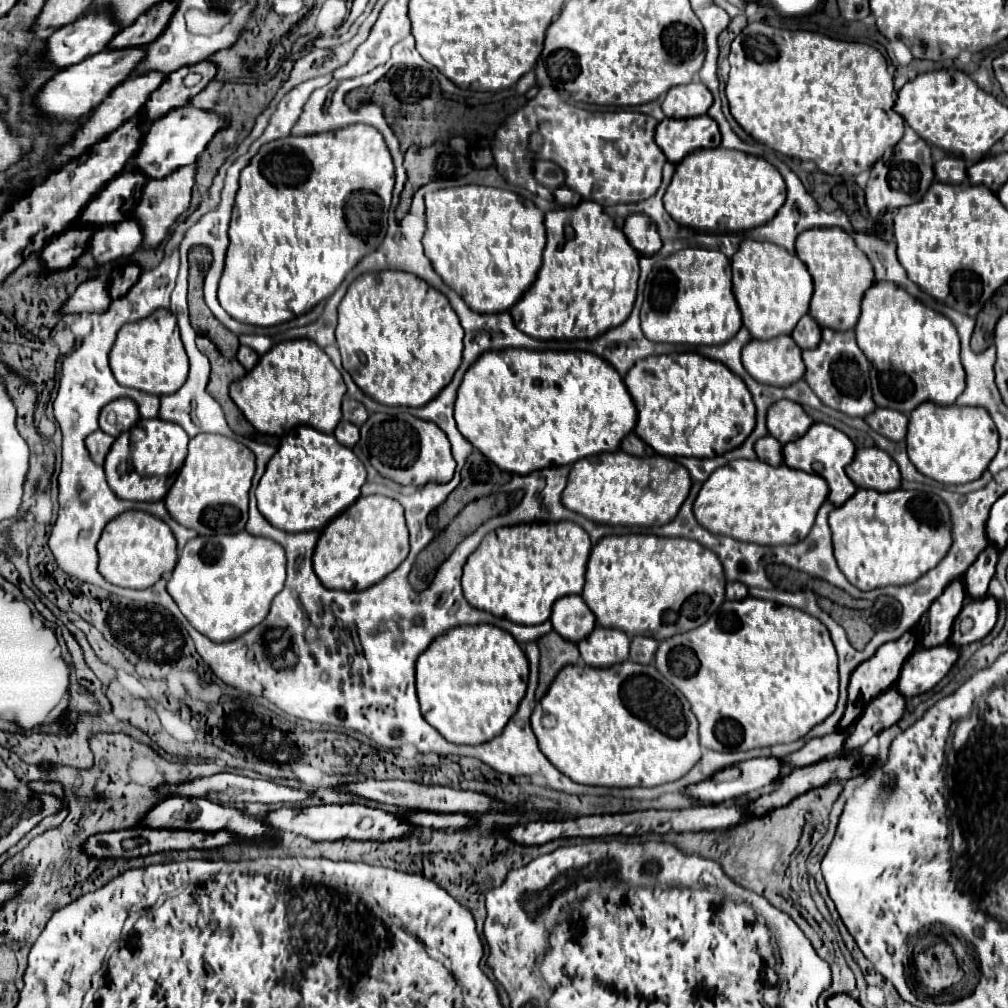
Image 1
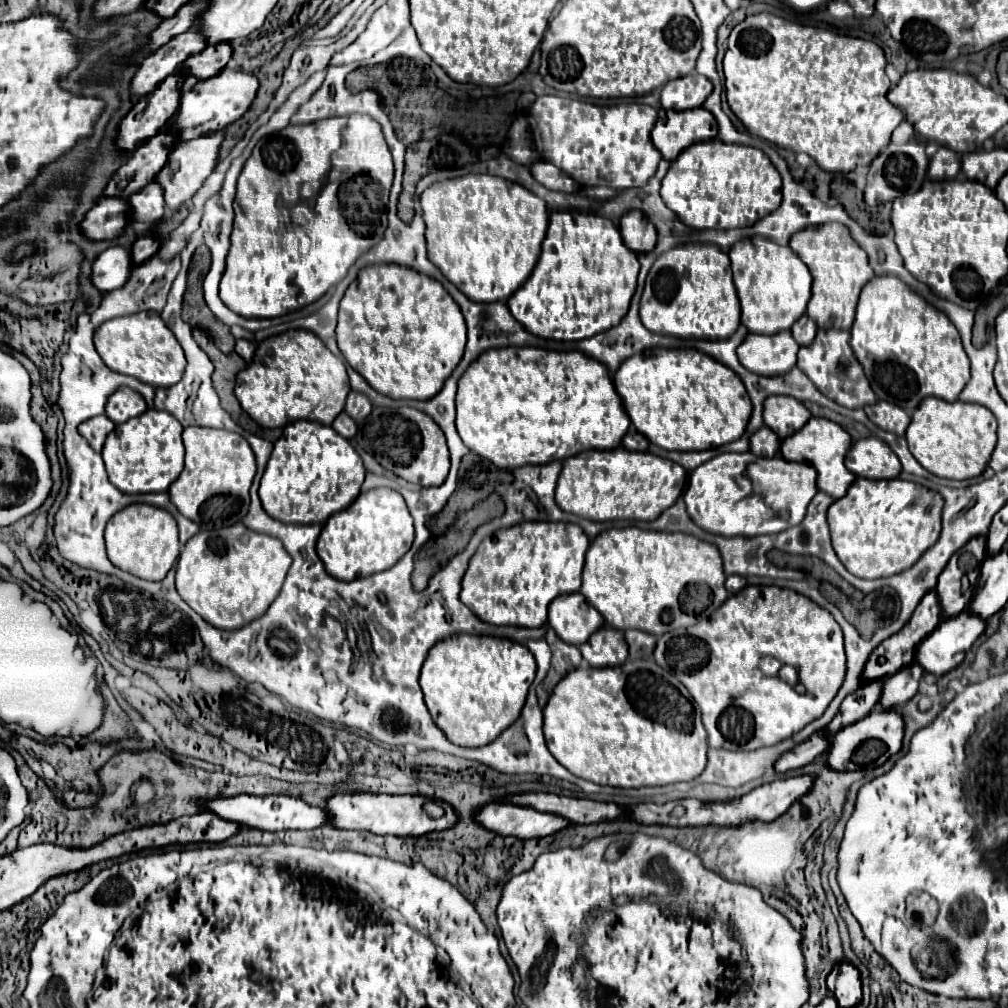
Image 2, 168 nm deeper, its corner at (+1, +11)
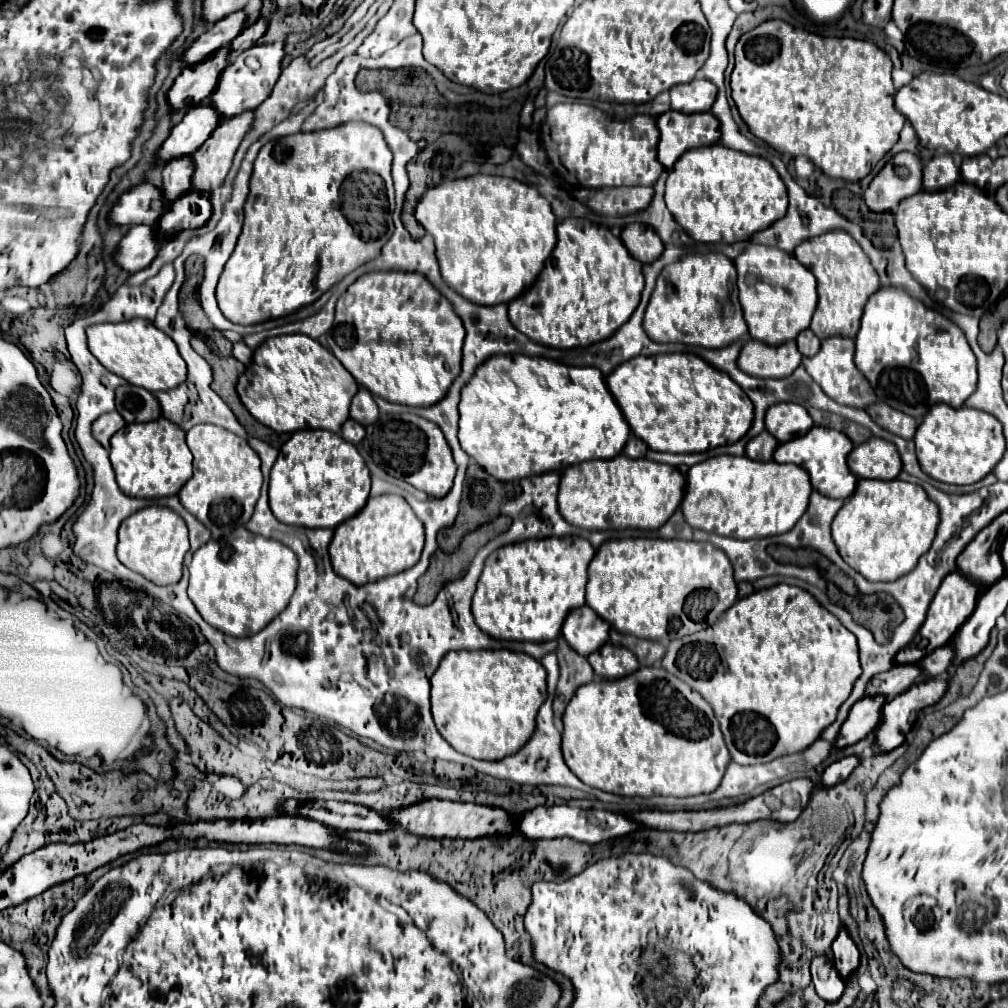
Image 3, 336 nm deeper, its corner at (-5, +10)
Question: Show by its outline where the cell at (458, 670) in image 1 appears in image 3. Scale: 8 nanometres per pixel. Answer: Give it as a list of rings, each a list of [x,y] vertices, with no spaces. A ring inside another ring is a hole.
[[[510,650],[448,652],[430,678],[432,716],[440,736],[460,754],[500,760],[516,754],[536,730],[538,708],[546,700],[546,670],[528,654]]]

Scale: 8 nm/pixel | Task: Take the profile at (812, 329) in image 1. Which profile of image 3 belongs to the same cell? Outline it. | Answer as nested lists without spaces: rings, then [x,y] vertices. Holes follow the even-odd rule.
[[[810,328],[798,334],[796,344],[798,344],[798,350],[800,350],[802,356],[814,356],[820,350],[820,340]]]

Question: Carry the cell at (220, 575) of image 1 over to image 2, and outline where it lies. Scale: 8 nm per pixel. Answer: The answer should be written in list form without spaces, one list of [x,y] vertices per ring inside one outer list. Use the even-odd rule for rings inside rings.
[[[242,523],[218,531],[200,531],[186,541],[176,565],[180,597],[210,625],[240,629],[258,619],[276,599],[292,559],[282,541],[256,533]]]

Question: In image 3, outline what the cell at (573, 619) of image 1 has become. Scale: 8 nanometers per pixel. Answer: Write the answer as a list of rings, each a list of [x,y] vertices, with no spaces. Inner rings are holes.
[[[582,606],[570,612],[562,628],[566,642],[582,656],[596,652],[596,648],[602,648],[604,642],[608,642],[608,632],[610,624],[602,620],[590,606]]]

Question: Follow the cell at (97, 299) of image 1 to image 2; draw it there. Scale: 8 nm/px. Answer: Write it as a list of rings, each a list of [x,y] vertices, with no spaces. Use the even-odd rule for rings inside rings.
[[[110,247],[94,261],[90,281],[100,293],[110,293],[122,287],[122,283],[126,283],[130,271],[132,271],[132,261],[128,249]]]

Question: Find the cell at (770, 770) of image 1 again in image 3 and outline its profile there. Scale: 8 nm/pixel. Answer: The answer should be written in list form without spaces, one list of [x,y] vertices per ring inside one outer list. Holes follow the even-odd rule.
[[[864,696],[862,700],[858,700],[852,706],[850,716],[840,730],[836,746],[844,748],[856,744],[858,740],[874,732],[880,724],[880,708],[884,708],[886,702],[888,702],[886,696]]]

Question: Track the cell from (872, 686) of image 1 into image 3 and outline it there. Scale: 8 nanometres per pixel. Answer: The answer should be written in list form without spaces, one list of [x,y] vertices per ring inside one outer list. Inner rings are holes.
[[[950,572],[944,578],[944,582],[940,584],[940,588],[938,588],[938,592],[930,604],[926,622],[922,624],[918,636],[914,638],[914,642],[910,646],[906,646],[904,650],[900,650],[896,654],[896,662],[898,664],[916,664],[924,656],[928,656],[928,652],[934,652],[934,648],[948,644],[954,638],[954,634],[958,632],[958,628],[972,616],[972,612],[976,608],[976,600],[980,594],[982,594],[980,588],[976,588],[976,584],[972,584],[972,580],[968,580],[968,576],[960,576],[960,572]]]

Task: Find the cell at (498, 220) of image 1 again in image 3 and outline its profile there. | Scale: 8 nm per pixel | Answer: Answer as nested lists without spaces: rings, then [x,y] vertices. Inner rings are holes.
[[[474,174],[468,178],[458,178],[458,180],[444,180],[442,184],[438,184],[436,188],[430,188],[418,208],[416,208],[416,220],[424,226],[424,230],[428,234],[432,234],[434,242],[436,242],[436,258],[440,264],[440,274],[444,276],[444,282],[450,288],[456,288],[456,292],[460,292],[460,296],[464,296],[466,300],[472,300],[472,304],[480,304],[480,306],[492,306],[492,304],[506,304],[510,300],[514,300],[516,296],[520,296],[522,292],[526,292],[534,282],[536,276],[542,272],[546,258],[552,254],[554,246],[556,246],[556,216],[548,204],[548,200],[544,200],[544,196],[540,196],[540,192],[534,186],[528,186],[524,182],[516,182],[512,178],[502,178],[502,176]]]

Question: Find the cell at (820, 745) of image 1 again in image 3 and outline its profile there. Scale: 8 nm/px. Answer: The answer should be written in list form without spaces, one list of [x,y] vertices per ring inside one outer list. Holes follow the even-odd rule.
[[[896,664],[892,670],[876,676],[870,680],[866,696],[876,696],[876,694],[884,694],[884,696],[898,696],[904,690],[908,690],[918,678],[922,676],[922,668],[918,664]]]

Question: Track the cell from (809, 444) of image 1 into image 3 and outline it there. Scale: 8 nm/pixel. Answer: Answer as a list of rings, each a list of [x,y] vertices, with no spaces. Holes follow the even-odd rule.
[[[814,426],[808,434],[798,436],[790,442],[778,444],[776,452],[774,452],[774,460],[778,460],[780,464],[798,464],[802,466],[808,474],[810,474],[810,482],[812,488],[818,490],[820,494],[828,496],[828,498],[850,498],[856,490],[856,482],[858,478],[848,470],[846,464],[846,456],[852,450],[852,442],[846,434],[838,432],[838,430],[830,430],[830,428],[822,428],[822,426]]]

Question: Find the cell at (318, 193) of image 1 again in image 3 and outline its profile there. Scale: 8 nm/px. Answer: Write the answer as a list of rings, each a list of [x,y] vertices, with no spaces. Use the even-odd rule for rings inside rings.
[[[346,122],[346,124],[340,124],[332,130],[318,130],[318,132],[308,132],[308,134],[300,132],[300,134],[272,140],[266,146],[262,146],[262,150],[254,162],[254,174],[250,180],[250,196],[248,196],[246,206],[244,206],[242,234],[238,238],[238,244],[234,248],[230,260],[224,266],[224,272],[222,272],[218,286],[216,286],[216,300],[218,300],[222,314],[230,322],[242,324],[242,326],[260,324],[260,322],[266,322],[272,318],[288,316],[288,314],[296,312],[298,308],[316,302],[324,292],[328,292],[334,284],[338,284],[346,274],[350,274],[352,270],[356,270],[364,262],[374,260],[394,232],[394,224],[392,224],[394,186],[392,186],[392,178],[390,178],[390,164],[392,164],[392,152],[388,152],[388,146],[384,142],[382,132],[376,126],[366,124],[366,122]]]

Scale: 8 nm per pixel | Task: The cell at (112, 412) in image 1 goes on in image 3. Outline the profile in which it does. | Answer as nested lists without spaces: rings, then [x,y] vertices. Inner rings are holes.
[[[124,384],[116,390],[116,410],[126,422],[152,422],[162,414],[156,396],[132,384]]]

